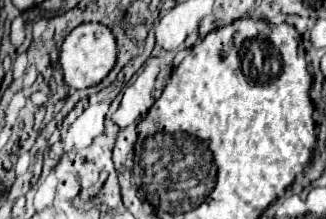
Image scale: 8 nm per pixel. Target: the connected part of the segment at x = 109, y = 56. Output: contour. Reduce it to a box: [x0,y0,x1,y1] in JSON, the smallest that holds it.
[60,24,118,88]

